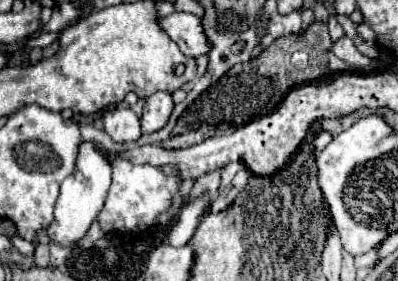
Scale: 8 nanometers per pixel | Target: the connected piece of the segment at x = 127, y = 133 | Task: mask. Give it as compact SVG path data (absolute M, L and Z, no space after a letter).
M114 108L104 114L104 130L114 142L134 142L140 138L140 120L130 108Z

